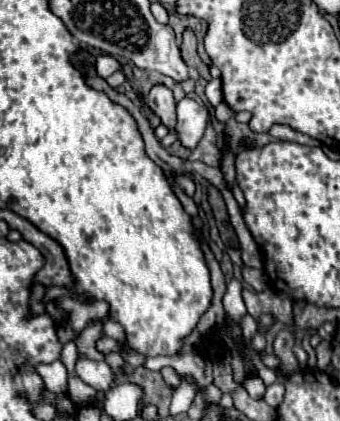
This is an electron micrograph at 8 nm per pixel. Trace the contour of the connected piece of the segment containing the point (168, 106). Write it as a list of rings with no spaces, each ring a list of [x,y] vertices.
[[[155,86],[149,92],[147,106],[161,118],[161,124],[169,130],[175,128],[175,100],[167,86]]]

